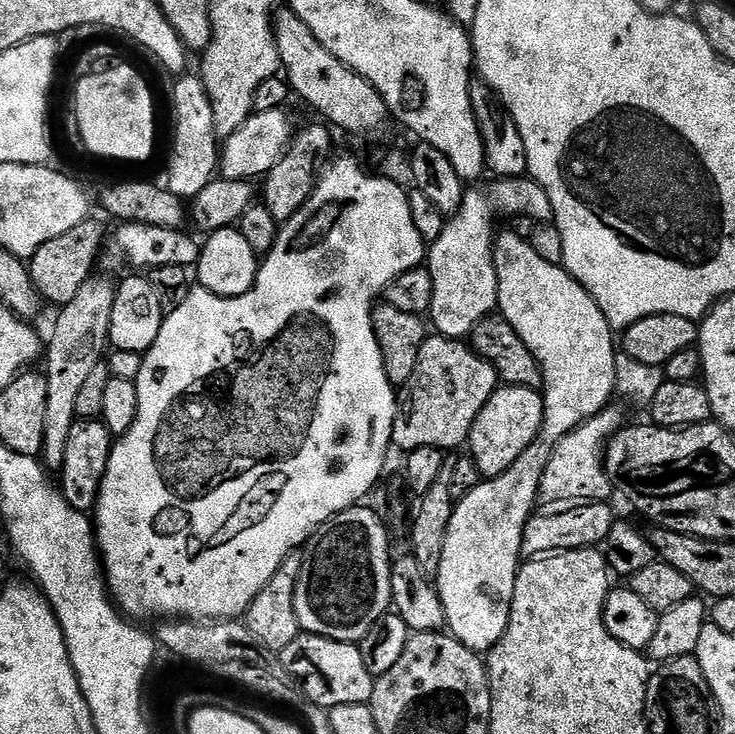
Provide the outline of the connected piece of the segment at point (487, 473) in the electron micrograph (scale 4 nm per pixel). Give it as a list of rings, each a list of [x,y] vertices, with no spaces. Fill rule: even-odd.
[[[517,384],[497,387],[490,402],[482,406],[478,418],[474,418],[474,426],[468,435],[466,445],[470,457],[476,464],[481,477],[501,476],[538,438],[542,430],[544,417],[544,397],[540,392],[523,388]]]

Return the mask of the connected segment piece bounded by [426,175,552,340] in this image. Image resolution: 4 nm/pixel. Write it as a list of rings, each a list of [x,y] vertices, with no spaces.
[[[522,175],[496,178],[491,182],[493,184],[485,188],[472,186],[465,191],[462,206],[455,216],[447,217],[442,234],[431,241],[426,252],[426,266],[434,278],[430,319],[436,327],[433,329],[441,336],[449,336],[451,340],[471,337],[474,326],[497,311],[494,251],[496,212],[529,216],[538,222],[552,220],[550,198],[546,198],[546,190],[542,190],[536,180]]]

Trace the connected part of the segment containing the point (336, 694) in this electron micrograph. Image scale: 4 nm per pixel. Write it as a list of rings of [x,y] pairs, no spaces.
[[[301,634],[278,655],[284,669],[292,675],[293,681],[298,685],[302,696],[304,692],[305,698],[310,703],[317,704],[321,710],[334,706],[366,704],[371,701],[376,682],[370,670],[366,670],[359,643],[332,640],[328,636]]]

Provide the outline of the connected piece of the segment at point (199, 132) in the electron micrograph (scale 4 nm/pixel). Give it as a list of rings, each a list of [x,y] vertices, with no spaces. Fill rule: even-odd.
[[[181,75],[173,90],[172,104],[176,124],[174,146],[168,164],[168,192],[183,200],[194,200],[215,179],[219,169],[220,140],[214,126],[213,107],[199,75]]]

